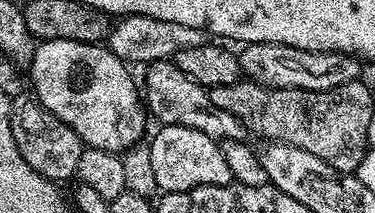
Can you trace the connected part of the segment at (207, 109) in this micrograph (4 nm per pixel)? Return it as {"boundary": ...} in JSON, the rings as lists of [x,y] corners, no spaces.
{"boundary":[[[176,61],[148,63],[143,82],[143,102],[148,113],[158,118],[161,126],[186,126],[203,132],[203,136],[211,136],[218,140],[241,140],[246,137],[245,125],[231,112],[214,110],[209,99],[209,90],[200,86],[187,72],[177,67]]]}

